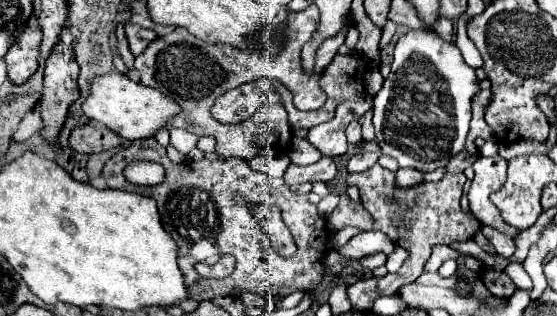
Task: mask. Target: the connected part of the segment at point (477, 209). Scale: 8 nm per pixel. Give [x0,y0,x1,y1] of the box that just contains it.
[468,154,518,238]

